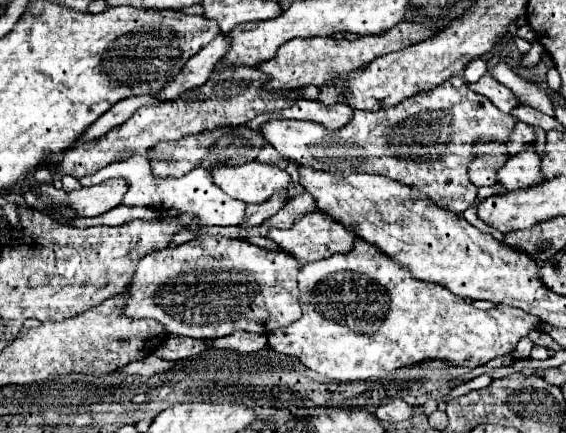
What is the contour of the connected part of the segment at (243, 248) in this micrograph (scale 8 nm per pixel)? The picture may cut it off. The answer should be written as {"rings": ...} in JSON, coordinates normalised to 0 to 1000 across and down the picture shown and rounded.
{"rings":[[[352,545],[327,564],[299,568],[295,577],[274,577],[274,587],[246,600],[231,656],[217,674],[228,684],[217,707],[217,725],[228,734],[270,734],[284,744],[299,771],[337,781],[390,781],[412,771],[415,762],[475,771],[532,730],[525,665],[528,619],[532,614],[521,596],[514,596],[514,587],[465,577],[433,554]]]}

